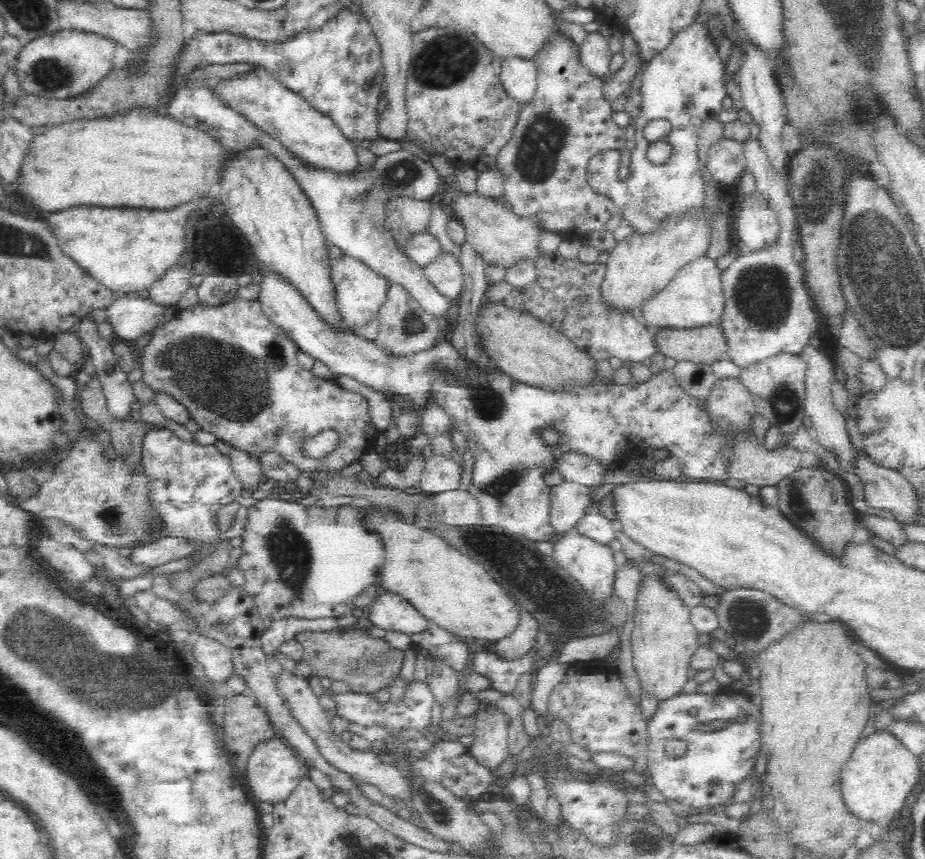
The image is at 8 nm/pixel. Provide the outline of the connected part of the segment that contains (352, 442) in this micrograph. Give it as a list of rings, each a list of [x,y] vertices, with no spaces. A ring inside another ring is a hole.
[[[236,296],[232,300],[218,306],[201,305],[198,302],[197,305],[187,307],[186,309],[178,309],[175,317],[171,321],[160,322],[155,328],[153,337],[146,348],[144,348],[143,356],[141,358],[141,368],[143,369],[142,379],[153,390],[163,390],[164,392],[173,394],[180,403],[186,406],[190,416],[202,429],[211,432],[218,439],[228,442],[231,446],[243,447],[250,454],[255,456],[258,455],[260,450],[269,447],[272,450],[276,450],[278,454],[281,454],[282,458],[291,462],[295,468],[299,468],[303,471],[344,470],[346,466],[350,466],[350,464],[354,464],[354,462],[359,462],[365,455],[366,450],[373,446],[374,441],[380,433],[380,430],[375,427],[374,421],[371,419],[369,411],[370,403],[368,399],[366,399],[366,396],[362,395],[358,390],[344,388],[336,379],[326,380],[326,378],[320,378],[312,371],[302,368],[297,359],[298,351],[298,345],[294,344],[294,341],[286,334],[286,332],[266,316],[258,299],[247,300]],[[328,428],[337,430],[340,435],[336,450],[323,459],[308,458],[304,455],[302,449],[300,449],[302,438],[314,436],[314,434],[318,434],[321,430],[326,430]]]

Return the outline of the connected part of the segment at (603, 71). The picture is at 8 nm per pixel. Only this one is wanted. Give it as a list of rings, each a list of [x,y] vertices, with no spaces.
[[[599,31],[588,33],[581,44],[580,60],[594,77],[602,78],[610,74],[610,62],[614,53],[608,45],[608,38]]]

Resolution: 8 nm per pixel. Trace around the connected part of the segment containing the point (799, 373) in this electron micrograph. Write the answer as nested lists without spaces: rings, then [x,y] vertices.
[[[776,352],[751,361],[750,364],[742,366],[739,379],[750,390],[754,402],[755,412],[769,420],[772,427],[779,428],[779,431],[788,436],[802,425],[805,413],[805,370],[806,361],[799,354],[792,352]]]

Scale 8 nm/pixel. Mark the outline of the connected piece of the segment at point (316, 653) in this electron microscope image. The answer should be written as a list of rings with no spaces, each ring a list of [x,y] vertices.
[[[330,628],[328,631],[311,631],[310,639],[295,636],[304,649],[301,661],[311,668],[318,677],[328,677],[332,681],[342,680],[352,692],[372,695],[380,691],[389,692],[390,686],[401,676],[401,670],[406,664],[406,651],[394,648],[388,640],[374,638],[364,628]]]

